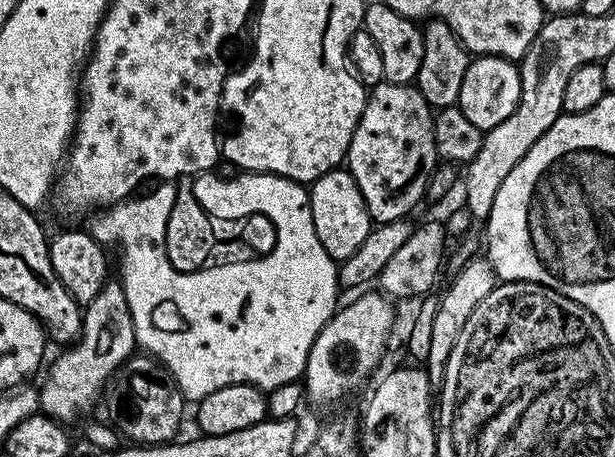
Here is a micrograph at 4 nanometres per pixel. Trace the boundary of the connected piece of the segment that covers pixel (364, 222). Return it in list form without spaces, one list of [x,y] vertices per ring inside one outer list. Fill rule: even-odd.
[[[341,167],[324,173],[317,181],[312,182],[309,202],[311,219],[315,219],[315,235],[319,235],[319,243],[323,243],[327,255],[331,255],[338,263],[355,255],[355,251],[359,251],[359,243],[367,239],[371,218],[367,211],[367,203],[353,176]]]

